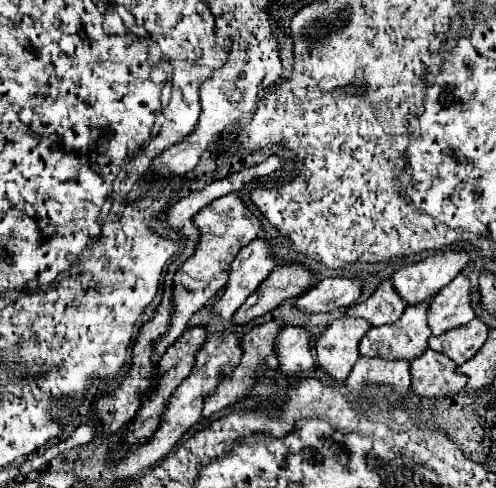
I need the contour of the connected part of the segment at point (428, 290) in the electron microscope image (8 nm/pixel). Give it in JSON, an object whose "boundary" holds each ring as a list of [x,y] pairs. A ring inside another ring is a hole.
{"boundary":[[[464,248],[436,252],[414,264],[406,264],[394,272],[392,284],[408,302],[416,304],[438,294],[458,272],[470,264],[470,252]]]}

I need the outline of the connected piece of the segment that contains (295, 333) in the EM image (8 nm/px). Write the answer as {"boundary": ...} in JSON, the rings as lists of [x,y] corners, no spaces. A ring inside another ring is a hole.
{"boundary":[[[286,326],[276,338],[276,352],[280,370],[284,374],[300,374],[314,366],[310,344],[310,330],[306,326]]]}

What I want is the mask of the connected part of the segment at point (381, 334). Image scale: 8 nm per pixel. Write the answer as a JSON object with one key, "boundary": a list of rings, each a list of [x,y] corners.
{"boundary":[[[432,298],[424,302],[424,306],[408,306],[400,320],[388,326],[370,328],[360,342],[362,356],[380,356],[386,360],[414,360],[418,358],[426,346],[432,332],[428,330],[428,306]]]}

